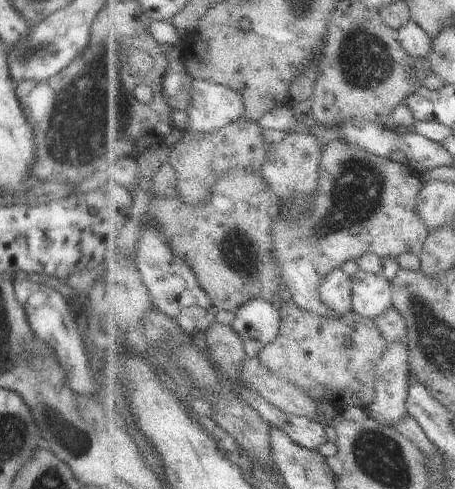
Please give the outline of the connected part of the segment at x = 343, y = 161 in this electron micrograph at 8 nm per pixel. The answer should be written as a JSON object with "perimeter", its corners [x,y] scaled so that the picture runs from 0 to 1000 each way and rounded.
{"perimeter":[[[754,282],[719,292],[712,311],[703,346],[703,399],[697,401],[697,419],[677,448],[655,444],[655,452],[646,452],[615,419],[602,417],[598,425],[604,521],[620,550],[620,566],[664,632],[699,640],[708,648],[754,648],[716,618],[710,575],[734,550],[756,546],[771,530],[787,538],[791,526],[800,526],[804,517],[829,517],[842,528],[866,530],[897,515],[925,519],[947,476],[919,431],[919,411],[936,374],[923,352],[910,358],[901,335],[873,333],[853,321],[774,301]]]}

